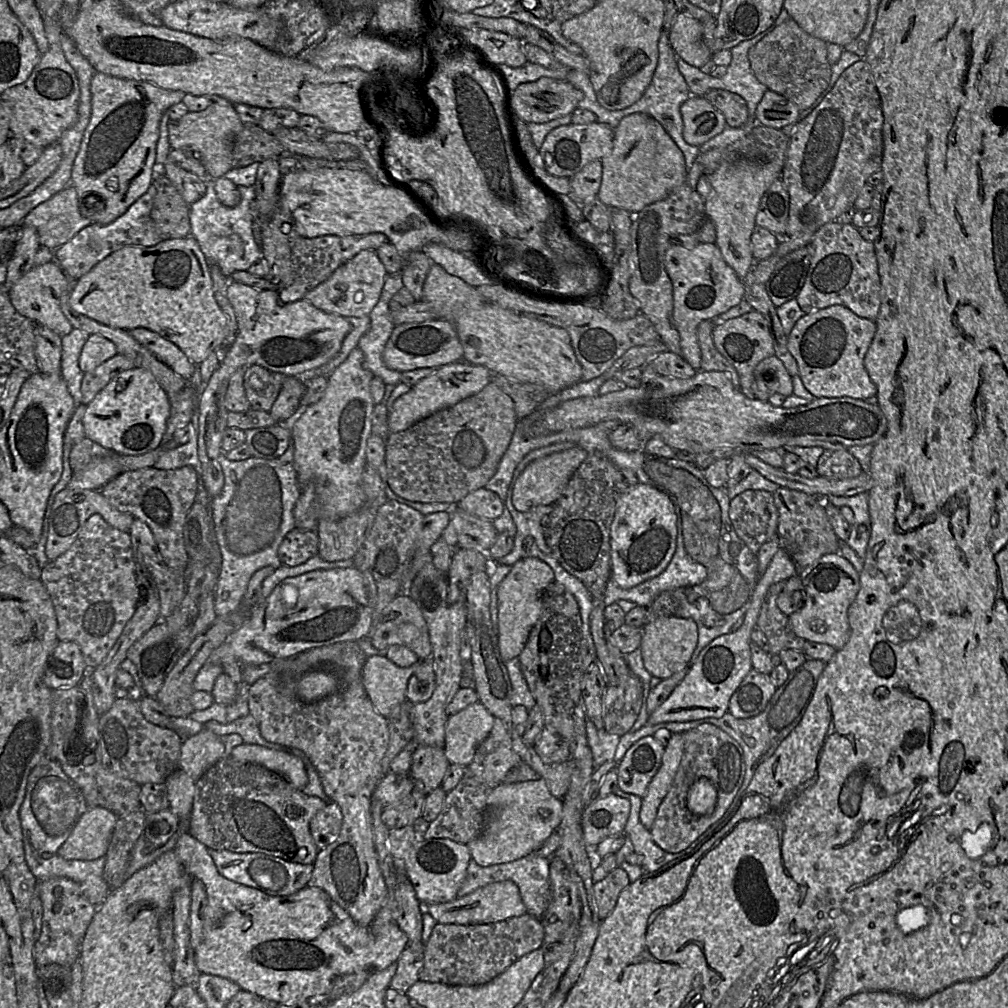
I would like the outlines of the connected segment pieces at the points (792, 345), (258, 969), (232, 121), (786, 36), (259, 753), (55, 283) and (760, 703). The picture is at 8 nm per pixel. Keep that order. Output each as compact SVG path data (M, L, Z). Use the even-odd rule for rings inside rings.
M832 305L802 316L788 335L787 347L797 361L806 389L816 398L852 397L875 401L877 388L864 367L864 357L875 332L874 320L860 317L844 305Z
M182 833L174 848L178 858L182 862L186 872L194 880L200 880L206 888L208 903L203 912L203 935L200 944L194 949L194 960L199 971L203 974L220 976L229 979L239 985L241 990L248 991L278 1004L292 1004L298 1001L323 1001L329 994L331 986L337 977L341 975L355 973L361 970L372 972L382 971L392 963L396 962L403 950L410 944L408 936L394 923L388 923L383 930L383 934L377 938L371 933L370 927L358 925L352 917L339 906L322 889L316 887L305 887L289 896L271 896L260 890L233 882L223 877L210 855L209 849L189 833Z
M225 99L215 100L205 110L188 112L168 124L168 140L171 149L184 149L193 152L201 161L211 180L223 177L232 169L233 144L242 130L241 122L234 105Z
M788 18L752 46L748 57L753 73L762 84L803 110L810 107L829 86L832 64L828 60L827 48L824 40L808 34L795 20Z
M242 744L231 751L232 758L260 765L283 776L293 787L302 791L308 783L308 762L291 753L260 745Z
M51 261L35 266L9 286L9 298L18 313L63 337L74 329L61 310L61 297L70 293L70 284L61 267Z
M753 668L733 693L728 712L738 719L754 717L765 709L776 689L768 674Z

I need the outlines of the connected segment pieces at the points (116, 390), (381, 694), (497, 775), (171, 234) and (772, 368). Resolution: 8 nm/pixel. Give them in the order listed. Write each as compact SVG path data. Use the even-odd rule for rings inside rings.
M135 367L113 378L86 405L82 422L87 439L118 455L139 456L161 445L170 414L166 392L149 371Z
M372 655L362 667L361 680L374 709L390 717L393 711L406 700L407 684L415 673L418 663L400 667L386 656Z
M495 718L487 738L477 747L468 772L476 780L491 789L505 782L509 773L521 763L514 751L507 725Z
M167 176L155 177L156 196L151 210L153 226L160 235L160 242L168 239L190 237L189 205L184 201Z
M776 356L762 360L755 368L758 390L779 393L786 397L793 394L793 378L783 362Z

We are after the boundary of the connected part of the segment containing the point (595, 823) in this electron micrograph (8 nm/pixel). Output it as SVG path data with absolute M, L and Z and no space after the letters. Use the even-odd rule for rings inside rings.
M615 794L598 798L586 806L582 813L581 826L587 852L595 851L595 847L605 838L623 834L629 813L630 801Z

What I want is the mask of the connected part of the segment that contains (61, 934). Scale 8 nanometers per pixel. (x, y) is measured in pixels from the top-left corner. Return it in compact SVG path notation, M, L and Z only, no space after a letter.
M50 878L37 883L37 894L43 906L42 932L34 945L37 965L59 964L72 966L79 960L82 942L96 911L83 894L80 884L68 878Z

